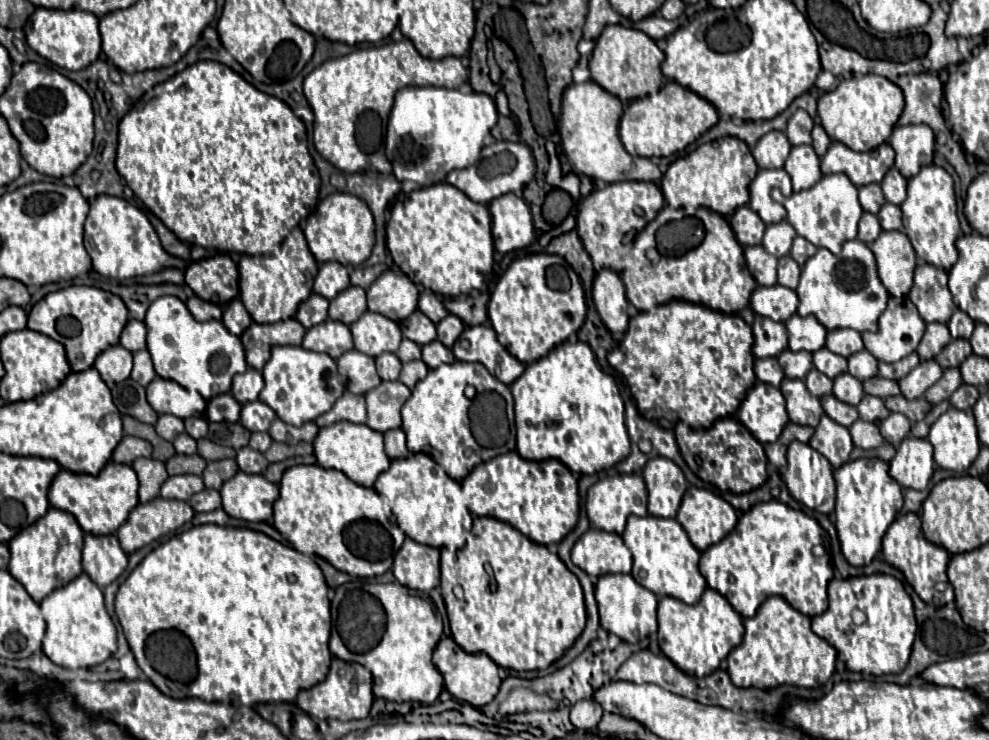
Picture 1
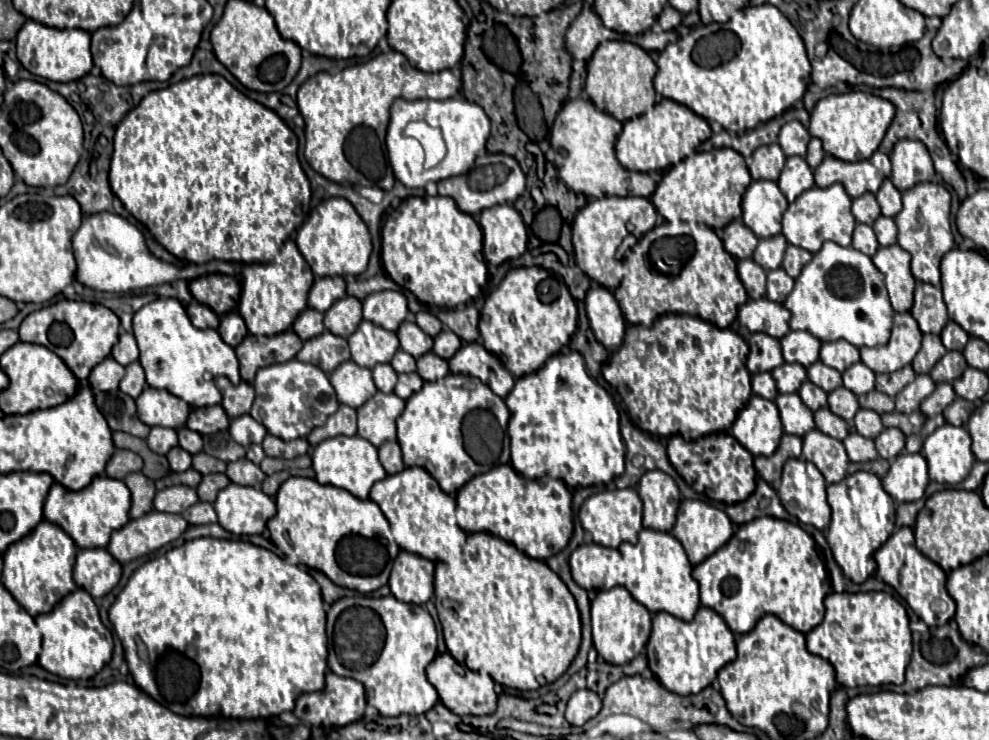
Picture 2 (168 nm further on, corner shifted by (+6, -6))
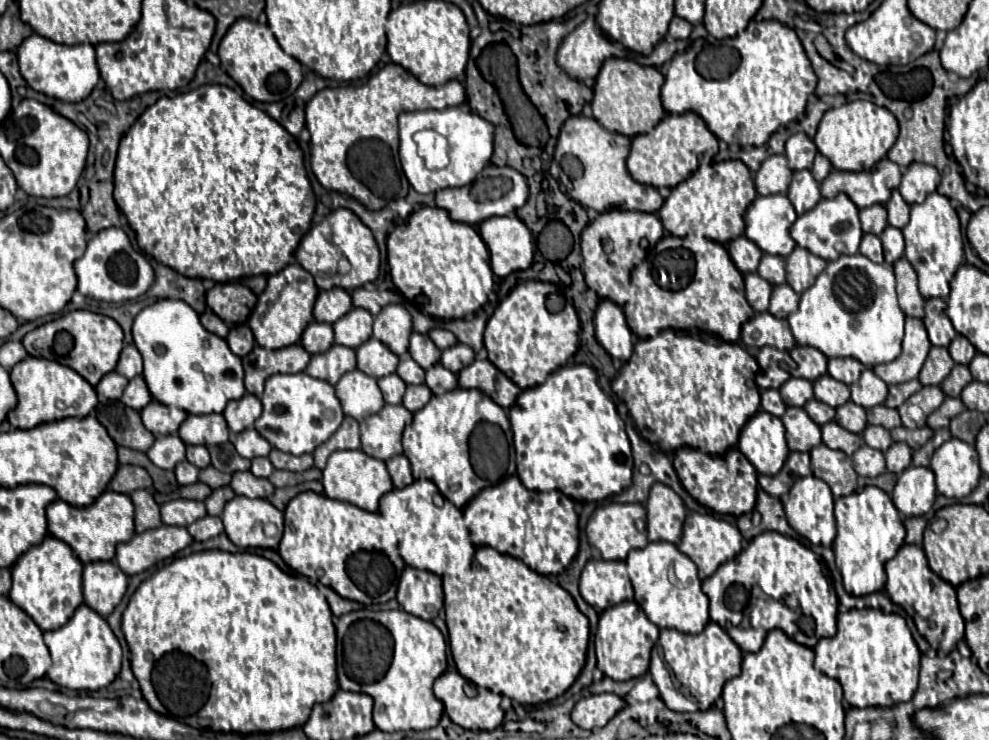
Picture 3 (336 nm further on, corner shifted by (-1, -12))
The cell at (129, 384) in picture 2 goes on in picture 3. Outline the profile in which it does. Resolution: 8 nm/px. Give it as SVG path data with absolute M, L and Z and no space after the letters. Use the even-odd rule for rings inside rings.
M143 376L131 378L129 384L127 384L127 388L125 388L125 392L123 392L123 398L121 398L123 404L127 404L129 408L135 408L137 412L141 408L145 408L151 400L153 400L153 396L151 396L151 392L149 392Z

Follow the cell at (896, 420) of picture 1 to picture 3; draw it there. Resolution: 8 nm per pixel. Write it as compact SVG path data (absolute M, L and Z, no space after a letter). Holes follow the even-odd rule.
M893 442L889 446L889 450L885 452L885 460L887 460L887 470L889 472L901 474L907 466L911 466L911 448L907 448L907 444Z

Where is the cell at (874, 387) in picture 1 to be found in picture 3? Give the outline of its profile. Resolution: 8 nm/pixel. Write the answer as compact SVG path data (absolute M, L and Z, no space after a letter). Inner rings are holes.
M879 406L879 408L869 408L867 410L867 420L869 424L879 424L887 430L895 428L895 426L901 426L901 418L899 418L899 412L893 410L893 408L887 408L887 406Z

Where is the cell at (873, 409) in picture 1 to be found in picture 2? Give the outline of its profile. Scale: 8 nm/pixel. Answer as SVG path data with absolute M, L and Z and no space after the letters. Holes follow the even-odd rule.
M860 408L854 416L854 428L858 434L866 436L866 438L876 438L884 426L882 426L882 420L880 420L880 414L876 414L874 410L864 410Z

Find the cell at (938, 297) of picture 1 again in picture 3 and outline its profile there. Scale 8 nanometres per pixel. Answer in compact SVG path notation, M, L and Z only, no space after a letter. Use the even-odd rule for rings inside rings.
M925 300L923 324L927 328L931 344L935 344L935 346L949 346L951 340L957 336L953 324L951 324L951 318L947 316L945 300Z

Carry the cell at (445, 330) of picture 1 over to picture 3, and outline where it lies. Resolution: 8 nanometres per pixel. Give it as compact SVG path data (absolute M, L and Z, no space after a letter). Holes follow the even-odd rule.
M455 344L447 350L443 350L443 354L441 354L441 364L455 374L461 368L465 368L467 364L471 364L473 360L475 360L475 352L467 344Z

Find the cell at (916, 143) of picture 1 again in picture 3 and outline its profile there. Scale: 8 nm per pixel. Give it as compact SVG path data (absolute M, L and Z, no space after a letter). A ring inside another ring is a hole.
M913 162L903 172L899 192L907 204L917 204L923 202L927 194L935 192L939 184L941 184L941 174L937 172L935 166Z

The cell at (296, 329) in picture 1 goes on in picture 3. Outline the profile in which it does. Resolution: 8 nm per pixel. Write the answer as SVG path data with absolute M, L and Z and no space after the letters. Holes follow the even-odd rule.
M291 344L279 350L267 350L255 346L245 358L245 388L247 392L261 396L263 384L273 374L297 374L303 372L309 362L309 352L301 344Z

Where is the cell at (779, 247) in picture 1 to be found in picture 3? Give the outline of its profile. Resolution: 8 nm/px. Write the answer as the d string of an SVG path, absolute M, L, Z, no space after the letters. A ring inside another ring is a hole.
M763 254L763 260L759 262L757 274L773 286L783 284L785 282L785 258L773 256L773 254Z

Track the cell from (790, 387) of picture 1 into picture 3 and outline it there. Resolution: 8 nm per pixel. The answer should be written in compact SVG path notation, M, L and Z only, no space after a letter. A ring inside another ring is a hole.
M787 408L781 416L787 430L787 444L791 450L809 452L821 444L821 428L807 416L803 408Z

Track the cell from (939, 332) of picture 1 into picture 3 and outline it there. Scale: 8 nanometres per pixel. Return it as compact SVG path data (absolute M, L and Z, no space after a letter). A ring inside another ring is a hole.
M931 348L929 356L919 372L919 382L921 384L941 384L945 380L945 376L951 372L951 368L955 366L955 362L951 360L951 354L947 352L947 348Z

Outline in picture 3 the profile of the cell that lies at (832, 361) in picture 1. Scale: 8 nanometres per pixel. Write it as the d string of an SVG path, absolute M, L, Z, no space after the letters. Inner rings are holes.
M829 374L825 376L819 376L815 382L813 382L813 390L815 390L815 398L837 408L841 404L845 404L849 400L849 386L831 378Z

